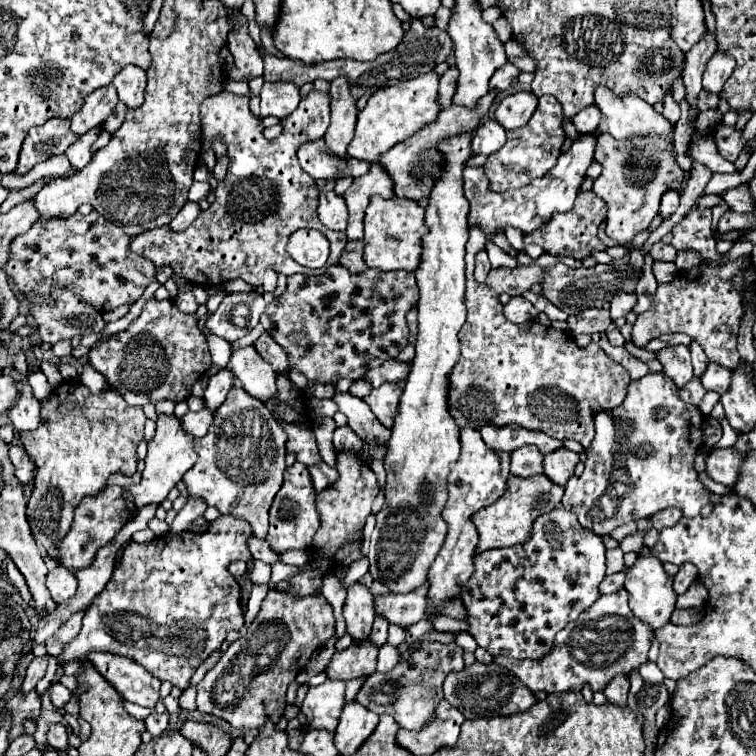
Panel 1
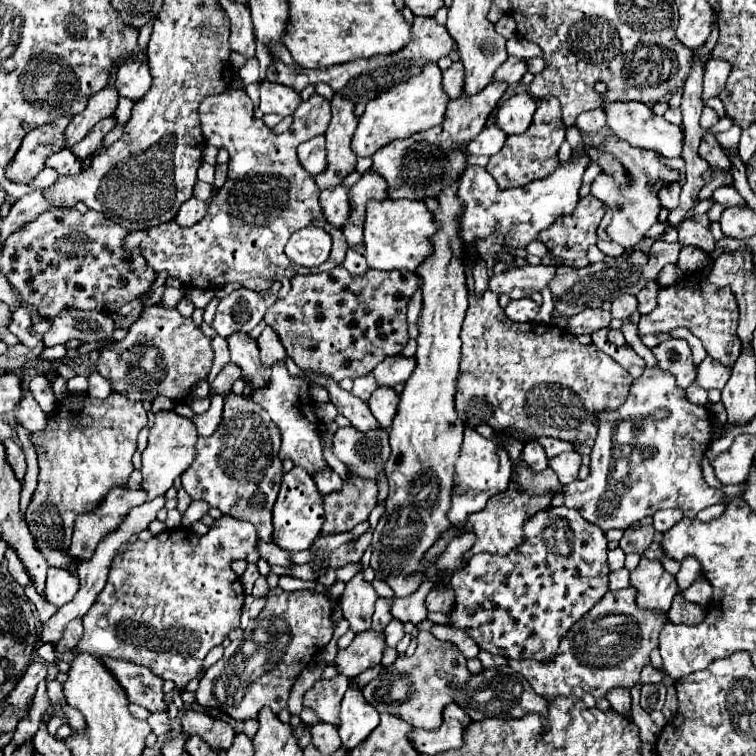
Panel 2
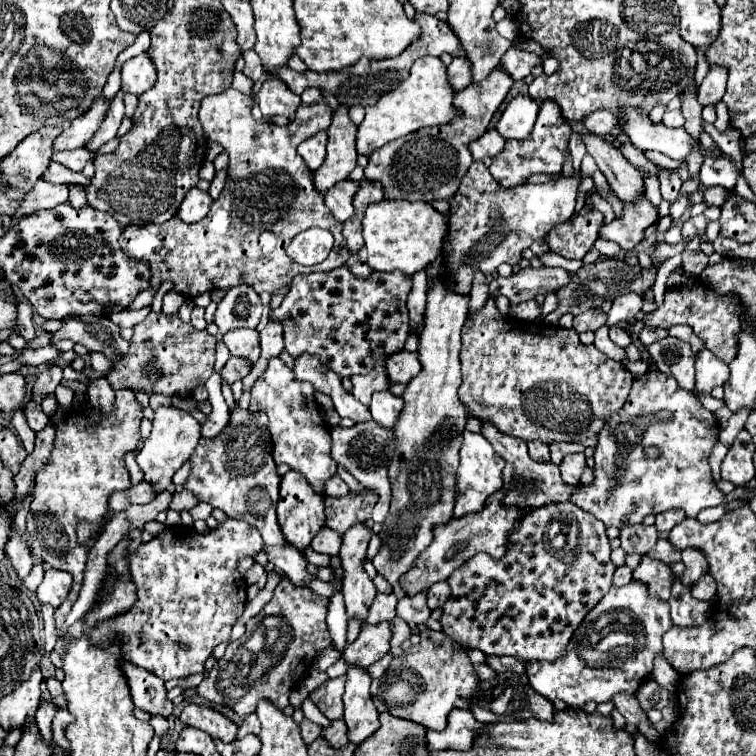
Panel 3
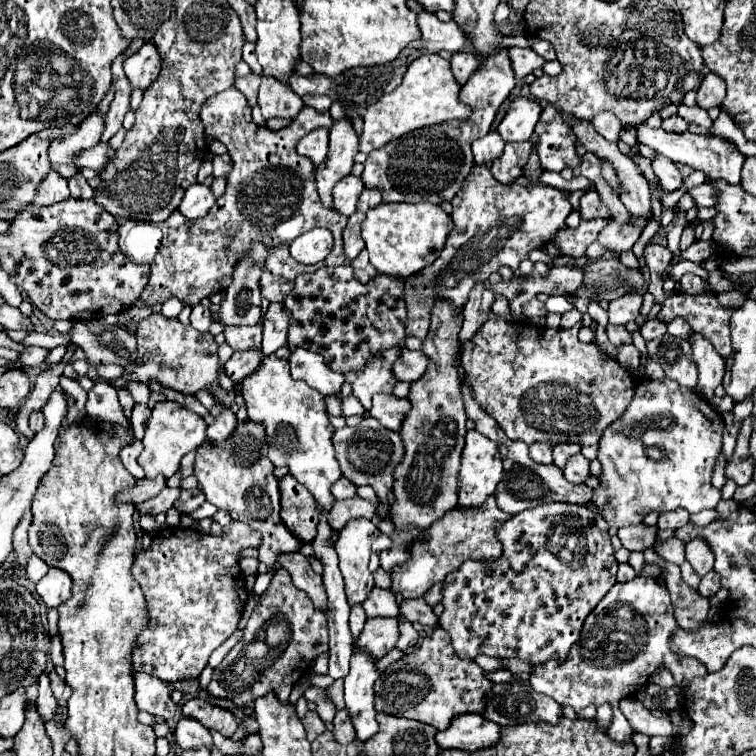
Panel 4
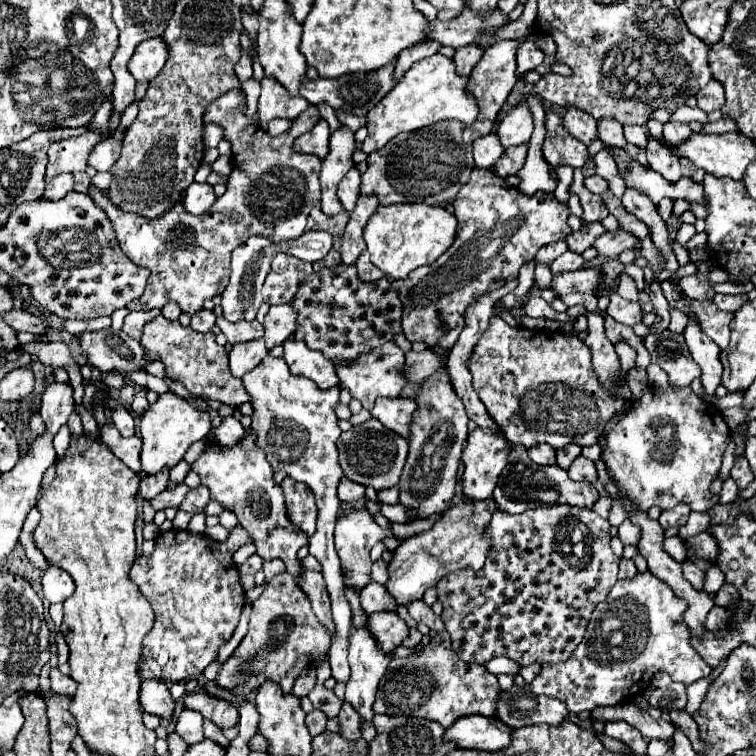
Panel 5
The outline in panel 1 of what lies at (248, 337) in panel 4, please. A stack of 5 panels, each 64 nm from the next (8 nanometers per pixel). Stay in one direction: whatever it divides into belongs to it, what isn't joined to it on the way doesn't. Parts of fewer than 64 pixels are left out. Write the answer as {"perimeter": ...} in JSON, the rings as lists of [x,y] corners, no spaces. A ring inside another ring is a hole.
{"perimeter":[[[254,346],[236,348],[226,368],[236,374],[236,378],[242,382],[242,388],[250,396],[262,402],[276,392],[276,384],[274,384],[276,374],[272,366],[256,354]]]}

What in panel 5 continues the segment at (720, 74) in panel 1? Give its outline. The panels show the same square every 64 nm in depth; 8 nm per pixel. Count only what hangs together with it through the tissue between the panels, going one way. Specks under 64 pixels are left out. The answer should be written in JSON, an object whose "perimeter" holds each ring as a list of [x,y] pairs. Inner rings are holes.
{"perimeter":[[[712,80],[712,82],[706,84],[702,90],[698,90],[696,98],[698,98],[698,108],[704,110],[706,114],[710,114],[710,112],[714,112],[714,110],[720,110],[720,108],[724,106],[724,102],[726,102],[726,98],[724,98],[724,88],[722,88],[722,84],[716,82],[716,80]]]}

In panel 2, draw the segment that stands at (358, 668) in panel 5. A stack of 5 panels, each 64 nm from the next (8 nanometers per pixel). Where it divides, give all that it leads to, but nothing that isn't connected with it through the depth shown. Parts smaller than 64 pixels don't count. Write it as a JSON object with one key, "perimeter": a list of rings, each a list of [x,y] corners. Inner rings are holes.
{"perimeter":[[[356,678],[350,680],[350,686],[342,700],[342,712],[340,712],[340,738],[342,746],[352,750],[358,746],[364,738],[370,736],[370,732],[380,724],[380,716],[362,698],[362,688],[356,684]]]}

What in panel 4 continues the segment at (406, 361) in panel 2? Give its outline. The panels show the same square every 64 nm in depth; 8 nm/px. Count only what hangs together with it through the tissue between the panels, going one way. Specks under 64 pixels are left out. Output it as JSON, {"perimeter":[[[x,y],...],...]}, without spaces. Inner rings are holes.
{"perimeter":[[[402,348],[402,354],[396,360],[392,370],[394,370],[394,376],[402,382],[416,382],[426,372],[426,366],[428,366],[426,354]]]}

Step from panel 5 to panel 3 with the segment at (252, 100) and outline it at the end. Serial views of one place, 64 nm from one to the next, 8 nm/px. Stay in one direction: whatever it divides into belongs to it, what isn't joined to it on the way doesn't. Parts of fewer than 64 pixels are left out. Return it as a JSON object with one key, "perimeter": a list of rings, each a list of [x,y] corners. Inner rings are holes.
{"perimeter":[[[235,71],[233,75],[232,87],[239,90],[240,92],[249,95],[254,98],[253,95],[253,85],[254,82],[245,76],[242,72]]]}

